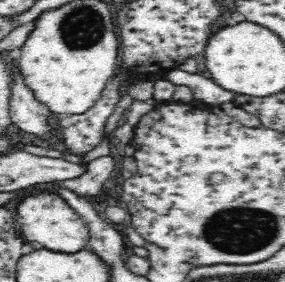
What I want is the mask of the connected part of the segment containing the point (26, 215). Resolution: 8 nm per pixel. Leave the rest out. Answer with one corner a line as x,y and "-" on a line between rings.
52,191
22,198
16,208
16,220
20,224
19,232
24,240
41,244
48,250
72,254
86,248
89,242
89,230
82,217
60,195

